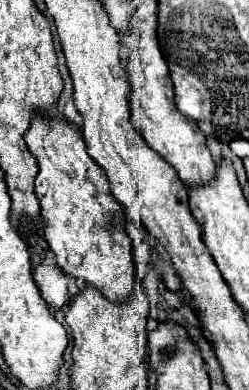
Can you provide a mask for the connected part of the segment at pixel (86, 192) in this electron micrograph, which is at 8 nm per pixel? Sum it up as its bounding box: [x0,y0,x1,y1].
[25,118,137,304]

